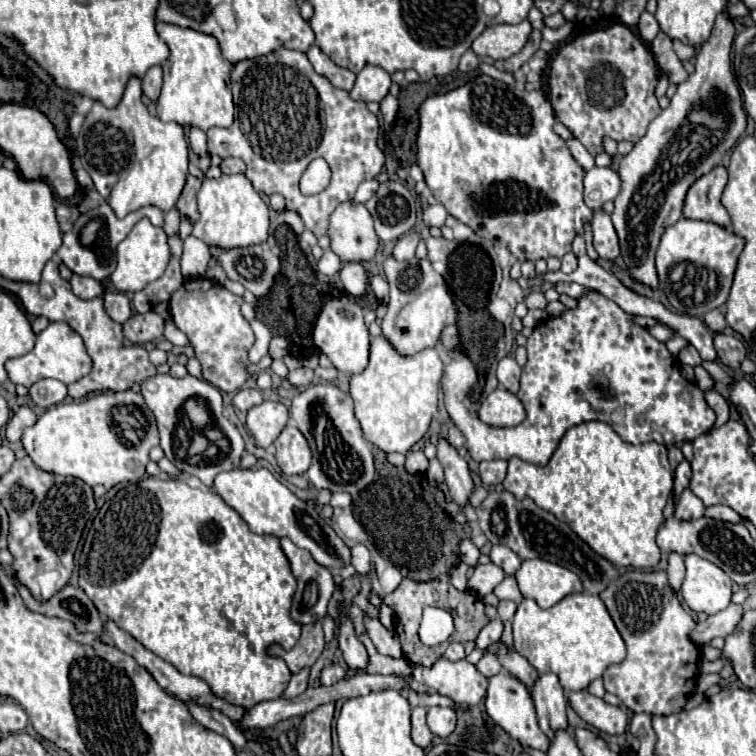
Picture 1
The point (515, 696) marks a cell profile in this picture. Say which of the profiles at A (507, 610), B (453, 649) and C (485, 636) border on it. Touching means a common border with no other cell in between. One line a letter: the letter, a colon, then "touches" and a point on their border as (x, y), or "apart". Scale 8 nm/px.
A: apart
B: apart
C: apart

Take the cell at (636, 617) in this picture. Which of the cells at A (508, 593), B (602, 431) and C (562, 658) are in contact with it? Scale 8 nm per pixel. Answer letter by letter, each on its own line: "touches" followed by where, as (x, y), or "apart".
A: apart
B: touches (641, 568)
C: touches (617, 631)

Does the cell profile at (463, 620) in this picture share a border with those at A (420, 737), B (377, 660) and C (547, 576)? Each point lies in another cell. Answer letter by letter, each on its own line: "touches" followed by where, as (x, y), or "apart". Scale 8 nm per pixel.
A: apart
B: touches (409, 661)
C: apart

